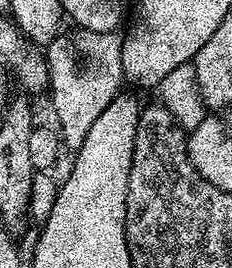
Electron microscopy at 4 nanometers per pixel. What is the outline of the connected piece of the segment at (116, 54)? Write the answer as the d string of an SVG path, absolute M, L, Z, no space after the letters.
M74 30L73 40L68 43L64 37L58 37L48 44L47 50L44 52L44 57L49 63L49 85L48 90L53 91L53 111L57 114L56 126L59 128L59 138L66 148L76 149L81 146L83 137L87 137L87 129L91 129L91 125L95 121L95 117L99 117L99 113L103 113L103 109L107 109L107 105L111 105L111 101L116 99L119 92L122 90L123 76L121 74L121 40L122 36L117 31L108 31L107 33L95 33L94 31Z

